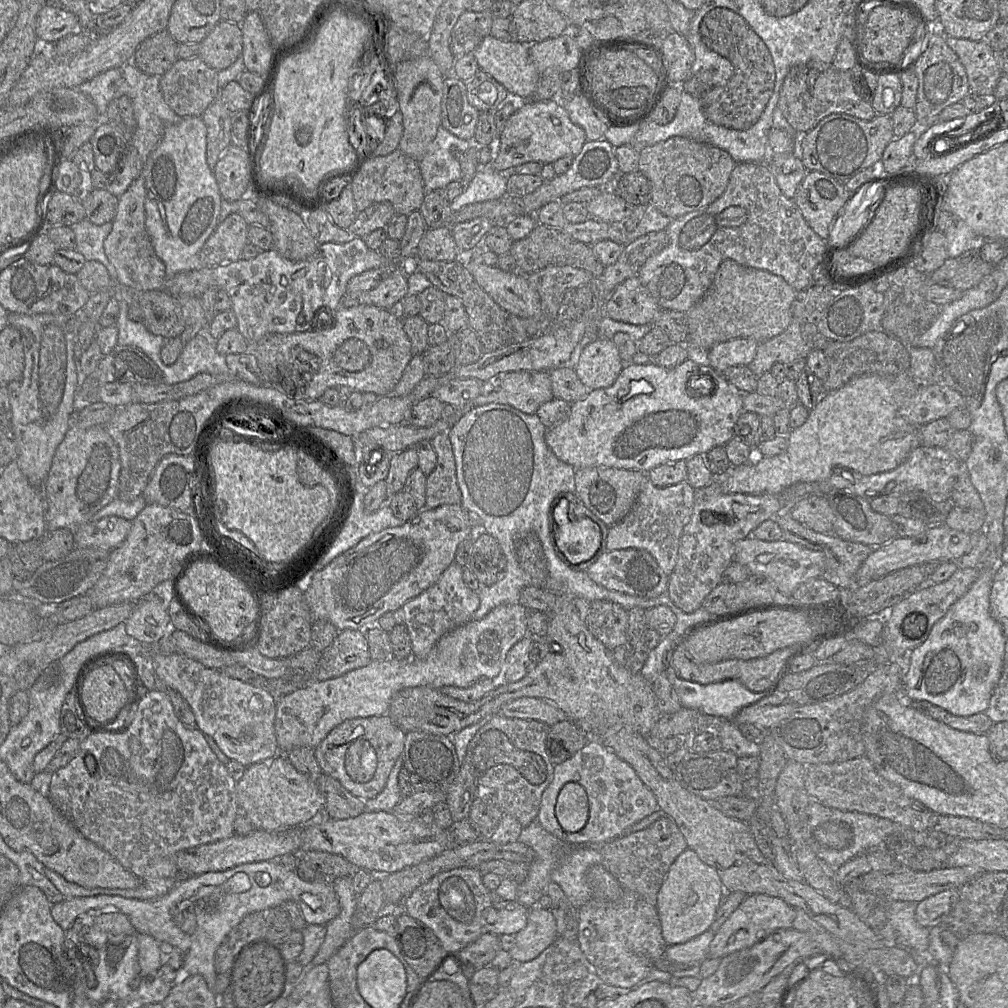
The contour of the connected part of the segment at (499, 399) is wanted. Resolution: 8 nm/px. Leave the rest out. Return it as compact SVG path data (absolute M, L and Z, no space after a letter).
M516 371L499 374L483 382L480 394L473 400L473 407L490 403L510 405L526 414L534 414L545 402L554 398L549 371Z

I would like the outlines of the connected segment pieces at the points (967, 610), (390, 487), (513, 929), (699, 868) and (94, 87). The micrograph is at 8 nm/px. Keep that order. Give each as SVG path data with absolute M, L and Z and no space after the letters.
M985 554L982 555L976 581L967 593L934 624L927 640L911 651L910 665L904 676L904 693L909 699L930 702L957 716L970 716L984 712L988 708L1002 674L1006 645L1006 637L1001 625L990 613L992 581L1001 564L1001 559L1000 562L991 564L991 561L985 559Z
M415 446L390 455L389 472L385 479L387 498L404 490L408 475L417 466L418 454Z
M493 892L493 904L486 911L486 932L515 935L526 926L529 909L516 900L503 900Z
M687 848L672 863L657 894L657 912L666 944L683 944L706 932L712 925L724 885L717 871L704 863L697 853Z
M129 61L95 76L78 88L93 101L101 117L105 117L110 101L122 96L131 99L137 125L132 134L130 147L137 150L143 160L143 166L149 154L159 145L166 129L178 123L181 118L165 102L160 89L160 78L161 76L141 72L132 61Z

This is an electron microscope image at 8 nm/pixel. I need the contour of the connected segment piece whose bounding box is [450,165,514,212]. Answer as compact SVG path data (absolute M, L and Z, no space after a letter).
M491 165L481 166L467 188L450 203L451 211L456 212L466 205L506 195L507 179L512 174L514 169L497 171Z

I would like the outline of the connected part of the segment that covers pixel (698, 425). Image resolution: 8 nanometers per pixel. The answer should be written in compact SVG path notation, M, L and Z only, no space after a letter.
M691 355L680 365L674 368L664 368L651 362L638 365L633 362L625 364L616 381L607 388L590 390L583 399L571 403L569 418L560 425L550 428L545 434L545 441L553 453L563 462L572 465L575 469L586 467L612 467L625 470L637 470L648 473L653 468L679 460L687 461L694 455L705 455L717 446L725 446L734 437L734 426L743 411L743 393L735 389L721 373L715 371L704 359L703 355Z

